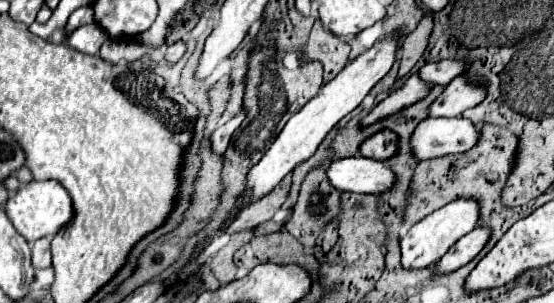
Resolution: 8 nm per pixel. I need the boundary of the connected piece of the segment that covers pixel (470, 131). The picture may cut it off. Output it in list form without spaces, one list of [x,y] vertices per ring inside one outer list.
[[[422,119],[412,137],[412,155],[416,159],[432,159],[450,153],[464,153],[478,141],[478,129],[470,119]]]

